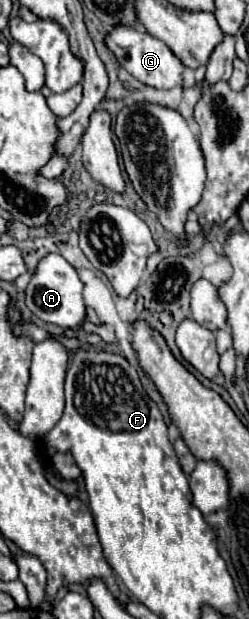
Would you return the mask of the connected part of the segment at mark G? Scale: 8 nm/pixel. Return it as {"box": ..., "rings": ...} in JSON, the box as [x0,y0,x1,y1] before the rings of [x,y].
{"box":[105,24,183,90],"rings":[[[117,24],[117,26],[113,26],[111,32],[105,34],[105,46],[117,58],[121,68],[125,68],[131,76],[135,76],[139,82],[143,82],[147,86],[153,86],[153,88],[159,88],[159,90],[169,90],[169,88],[183,84],[183,78],[181,78],[183,64],[181,64],[181,60],[161,40],[149,36],[141,28]]]}

